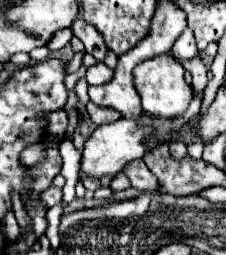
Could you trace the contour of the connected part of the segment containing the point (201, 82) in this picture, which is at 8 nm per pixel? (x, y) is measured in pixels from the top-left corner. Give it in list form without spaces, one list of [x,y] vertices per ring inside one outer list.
[[[196,55],[194,59],[184,61],[182,67],[192,73],[192,89],[194,89],[198,95],[202,95],[202,93],[204,93],[204,87],[206,87],[206,73],[208,73],[206,65],[202,63],[202,59]]]

